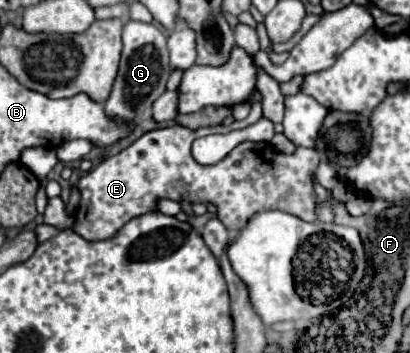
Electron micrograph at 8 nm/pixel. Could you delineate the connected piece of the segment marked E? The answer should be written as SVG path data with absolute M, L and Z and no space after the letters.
M254 101L252 103L254 109L250 111L250 117L244 121L234 121L230 127L218 125L218 127L202 127L202 129L188 129L182 125L172 125L172 127L162 127L162 129L152 129L148 133L144 133L140 139L136 139L132 145L128 145L126 149L122 149L120 153L104 159L94 171L90 171L88 175L80 177L78 181L78 191L82 195L80 199L80 207L74 215L74 231L78 235L82 235L88 241L104 241L104 239L112 239L114 235L118 235L118 231L134 217L158 211L158 201L160 199L176 199L176 201L186 201L190 205L194 203L212 203L218 207L218 219L226 225L228 231L240 231L248 217L252 217L252 213L264 211L264 209L278 209L290 215L300 217L302 221L316 221L316 193L314 193L314 179L316 179L316 169L318 169L318 151L316 149L306 149L306 147L296 147L294 153L280 153L274 149L274 159L264 159L258 151L254 143L242 143L240 147L236 147L226 159L222 159L216 165L200 165L192 159L190 155L190 145L194 139L204 137L204 135L212 135L212 133L230 133L232 129L242 129L254 121L258 121L262 117L262 103Z

